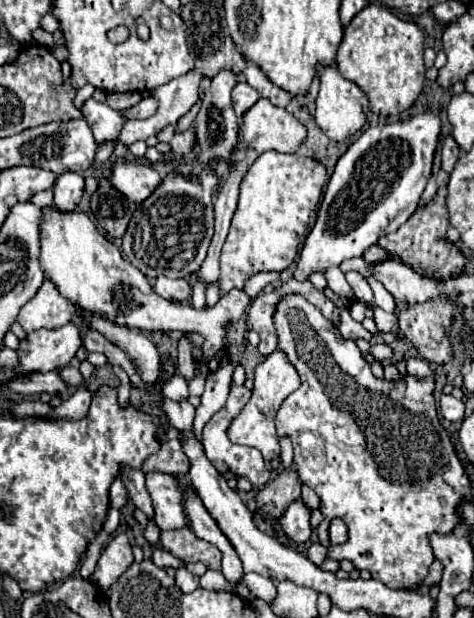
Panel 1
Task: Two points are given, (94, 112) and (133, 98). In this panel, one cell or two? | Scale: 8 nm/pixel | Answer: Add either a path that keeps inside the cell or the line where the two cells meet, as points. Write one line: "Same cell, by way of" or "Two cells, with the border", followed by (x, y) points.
Two cells, with the border (106, 102), (110, 107), (112, 107), (112, 109), (117, 109), (118, 111), (123, 112)

